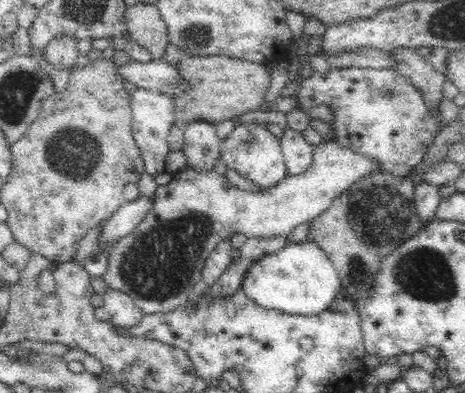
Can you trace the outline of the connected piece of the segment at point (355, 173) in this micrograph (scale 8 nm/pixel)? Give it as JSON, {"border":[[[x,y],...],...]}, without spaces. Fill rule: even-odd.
{"border":[[[324,140],[321,144],[312,148],[312,162],[305,172],[296,175],[287,175],[283,180],[281,180],[281,182],[279,182],[279,184],[275,184],[271,186],[271,188],[262,189],[261,192],[258,190],[257,192],[241,190],[235,185],[229,183],[227,179],[223,178],[214,170],[196,170],[196,168],[191,168],[190,166],[184,166],[177,172],[171,174],[171,181],[169,183],[157,186],[153,195],[153,206],[149,208],[147,216],[137,224],[136,227],[134,227],[133,232],[130,232],[123,238],[120,238],[114,246],[112,246],[112,250],[108,254],[109,265],[107,271],[102,276],[103,281],[108,284],[109,289],[120,290],[121,292],[129,295],[136,304],[136,307],[143,311],[143,314],[157,314],[175,310],[178,306],[185,305],[189,298],[193,297],[193,286],[202,280],[202,271],[205,266],[205,259],[217,246],[217,243],[231,238],[234,233],[243,233],[247,237],[287,237],[296,226],[299,226],[299,224],[311,222],[317,218],[318,214],[325,212],[325,209],[329,208],[332,200],[335,200],[337,196],[343,194],[343,192],[347,192],[347,190],[351,188],[351,184],[355,184],[355,182],[357,182],[357,180],[361,180],[363,176],[369,176],[369,173],[376,171],[380,172],[379,165],[377,165],[377,161],[375,161],[375,159],[369,159],[367,155],[355,153],[353,149],[341,147],[341,144],[328,140]]]}

